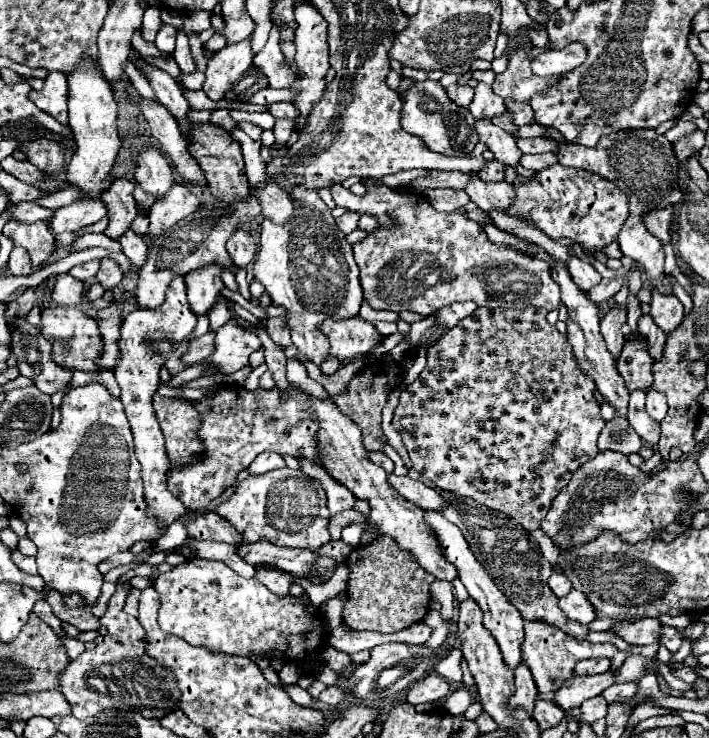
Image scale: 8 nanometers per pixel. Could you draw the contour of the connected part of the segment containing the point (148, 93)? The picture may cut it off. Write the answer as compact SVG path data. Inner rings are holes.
M130 61L126 63L124 69L127 76L131 79L132 84L143 98L158 102L158 99L148 80L139 73L139 71Z

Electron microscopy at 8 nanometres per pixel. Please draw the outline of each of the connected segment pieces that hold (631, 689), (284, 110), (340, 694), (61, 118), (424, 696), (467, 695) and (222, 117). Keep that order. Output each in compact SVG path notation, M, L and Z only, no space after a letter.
M624 682L624 684L616 684L616 686L610 686L602 692L602 696L606 698L608 704L612 702L628 702L636 696L638 692L638 684L636 682Z
M278 102L278 104L268 104L266 110L268 110L274 118L290 118L290 120L294 120L294 118L298 116L298 110L296 110L292 104L282 104L282 102Z
M328 686L320 696L318 696L318 700L320 702L324 702L324 704L330 704L330 706L336 706L336 704L340 704L342 700L344 700L344 690L342 688L336 688L336 686Z
M48 72L44 78L42 90L32 90L28 98L44 112L48 112L52 118L56 118L62 124L68 124L68 80L64 80L64 74L60 72Z
M428 674L426 678L420 678L406 694L406 702L416 706L422 702L434 702L434 700L444 700L450 694L450 684L438 676L438 674Z
M460 686L456 688L444 702L444 708L450 712L450 714L464 714L466 708L474 702L474 696L472 696L472 690L466 688L466 686Z
M216 109L212 112L211 123L223 127L227 131L237 128L237 122L230 116L228 109Z

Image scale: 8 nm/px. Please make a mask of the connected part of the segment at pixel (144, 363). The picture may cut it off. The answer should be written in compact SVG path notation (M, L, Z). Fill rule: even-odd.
M174 278L166 292L166 302L156 310L132 310L122 324L122 360L118 370L114 370L114 376L122 390L122 404L124 412L128 416L132 434L134 434L134 448L136 456L142 464L142 480L144 480L144 500L148 508L148 516L154 516L154 520L160 524L160 530L166 530L172 522L180 520L188 514L188 508L176 500L166 488L166 474L168 474L168 456L164 448L164 436L158 426L158 420L152 410L152 396L156 394L160 386L160 370L164 366L164 354L154 348L156 342L170 342L172 348L178 348L194 330L196 316L188 308L186 300L186 284L184 278Z

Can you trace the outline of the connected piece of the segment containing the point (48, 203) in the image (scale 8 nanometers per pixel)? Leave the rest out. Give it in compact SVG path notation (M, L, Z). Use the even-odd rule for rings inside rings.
M67 187L53 194L43 196L42 198L39 198L36 202L37 204L40 204L45 208L55 211L60 207L67 206L72 202L78 200L80 194L81 192L77 188Z

